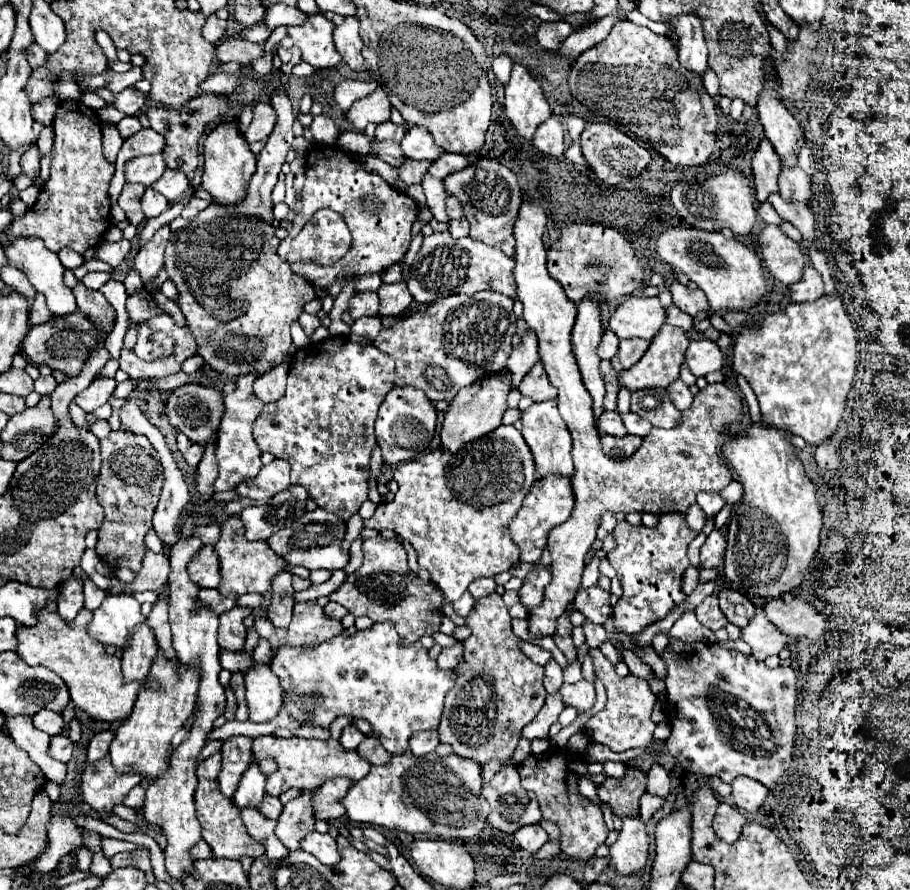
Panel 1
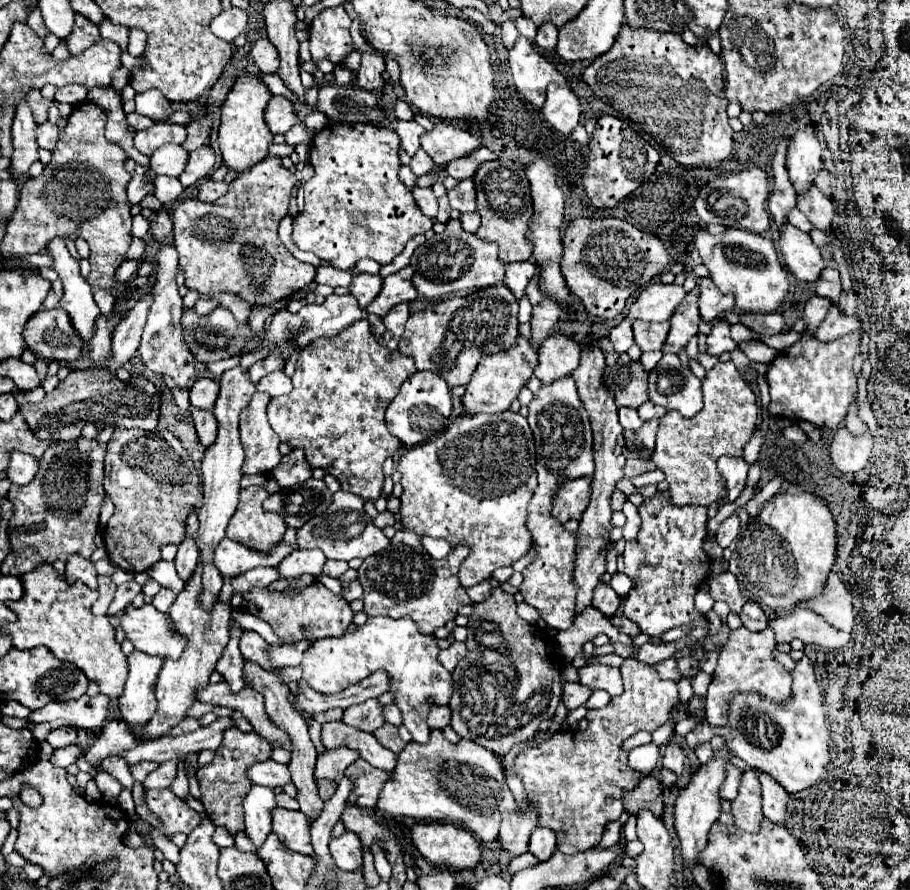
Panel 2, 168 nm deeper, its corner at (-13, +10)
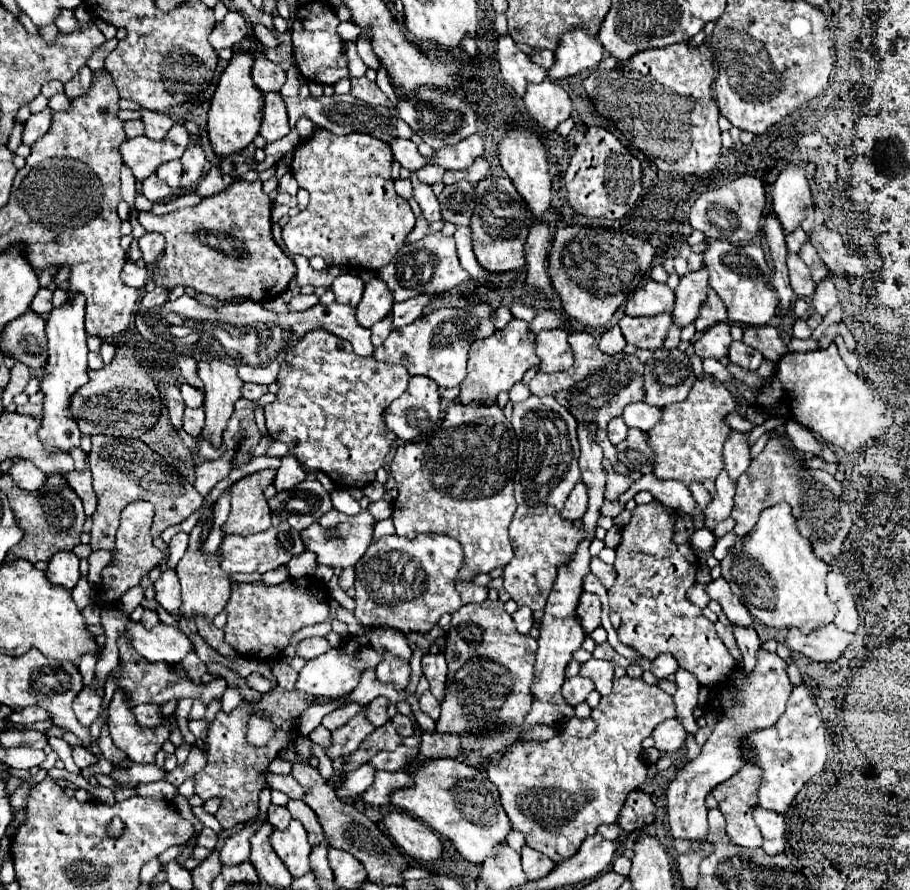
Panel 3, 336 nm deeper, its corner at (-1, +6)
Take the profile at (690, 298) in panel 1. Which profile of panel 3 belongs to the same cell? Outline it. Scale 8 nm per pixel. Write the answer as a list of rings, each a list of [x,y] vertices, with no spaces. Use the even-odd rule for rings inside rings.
[[[711,289],[709,291],[709,297],[695,321],[695,329],[697,331],[707,331],[711,325],[715,323],[721,323],[721,321],[727,321],[727,309],[725,309],[725,303],[721,301],[721,297]]]

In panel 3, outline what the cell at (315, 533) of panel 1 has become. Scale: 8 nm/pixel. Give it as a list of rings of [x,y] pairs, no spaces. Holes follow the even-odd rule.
[[[337,509],[327,511],[321,519],[317,519],[311,527],[301,531],[301,539],[305,541],[307,551],[313,551],[317,555],[319,565],[329,565],[329,567],[349,567],[355,565],[361,555],[367,551],[371,539],[373,539],[373,527],[375,527],[375,517],[363,509],[357,515],[343,515]]]

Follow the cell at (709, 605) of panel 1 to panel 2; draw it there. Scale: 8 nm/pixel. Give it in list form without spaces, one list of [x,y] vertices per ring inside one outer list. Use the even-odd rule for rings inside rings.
[[[723,573],[723,575],[717,575],[717,577],[711,577],[709,579],[709,585],[711,585],[711,597],[715,601],[725,601],[733,613],[741,613],[743,605],[745,605],[745,597],[739,589],[739,583],[735,579],[733,573]]]

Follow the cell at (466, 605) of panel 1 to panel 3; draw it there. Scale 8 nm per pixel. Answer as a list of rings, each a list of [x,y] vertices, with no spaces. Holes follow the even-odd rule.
[[[459,581],[457,591],[463,603],[483,603],[487,599],[487,587],[479,587],[471,581]]]

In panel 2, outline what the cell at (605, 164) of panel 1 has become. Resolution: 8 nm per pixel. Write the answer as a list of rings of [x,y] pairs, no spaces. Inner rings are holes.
[[[601,115],[589,143],[589,159],[583,175],[583,187],[593,207],[615,207],[623,197],[633,193],[643,181],[648,180],[659,163],[659,151],[635,133],[625,121]]]

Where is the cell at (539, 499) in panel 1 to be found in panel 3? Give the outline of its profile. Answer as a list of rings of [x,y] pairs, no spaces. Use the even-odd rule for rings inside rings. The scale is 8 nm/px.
[[[579,481],[579,483],[575,485],[575,489],[571,491],[571,495],[569,495],[569,499],[567,499],[567,503],[565,503],[561,515],[563,515],[565,519],[573,521],[573,519],[581,519],[581,517],[585,515],[585,509],[587,509],[585,485]]]

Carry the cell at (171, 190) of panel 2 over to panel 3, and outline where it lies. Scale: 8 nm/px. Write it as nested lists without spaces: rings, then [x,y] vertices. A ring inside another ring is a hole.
[[[151,175],[143,181],[143,195],[151,201],[151,203],[157,203],[157,201],[163,201],[171,195],[171,187],[165,185],[157,175]]]

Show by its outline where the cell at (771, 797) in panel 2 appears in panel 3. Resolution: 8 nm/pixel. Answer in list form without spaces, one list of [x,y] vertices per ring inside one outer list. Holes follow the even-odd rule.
[[[763,807],[755,809],[755,821],[763,833],[763,849],[767,855],[783,853],[785,849],[785,821],[783,815],[765,811]]]

